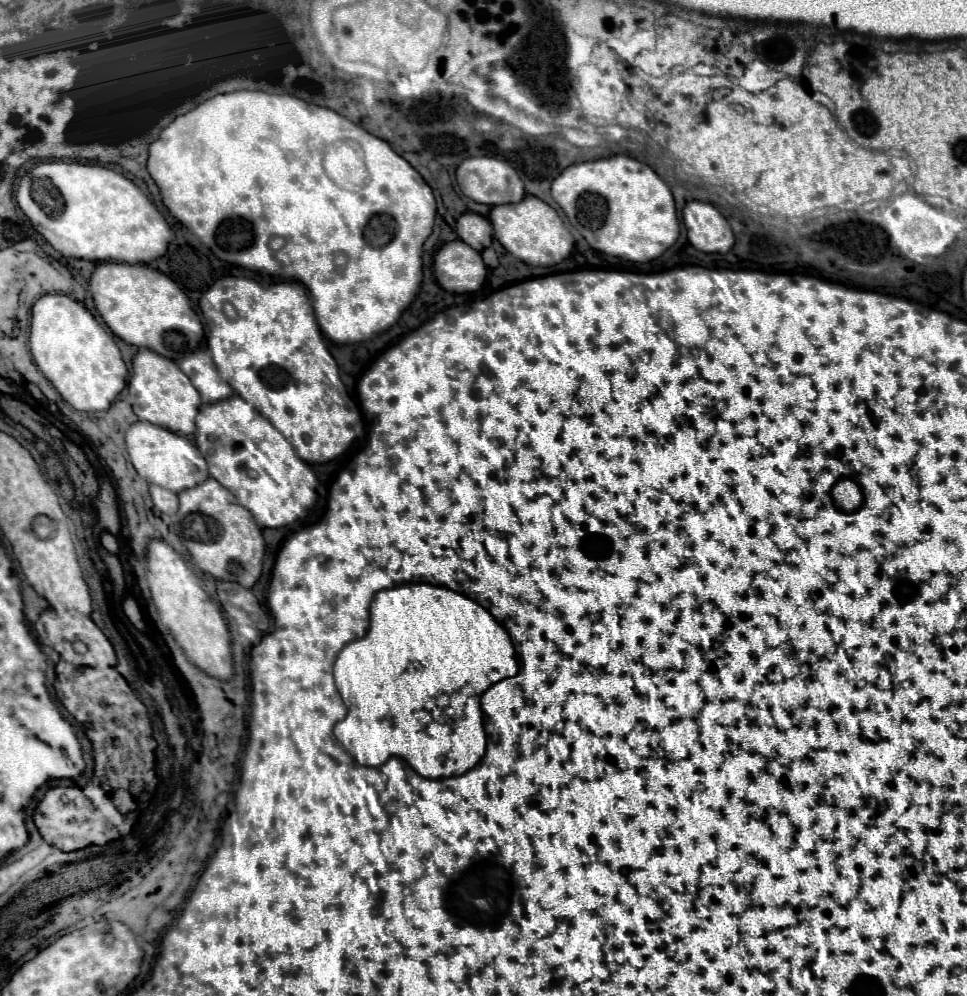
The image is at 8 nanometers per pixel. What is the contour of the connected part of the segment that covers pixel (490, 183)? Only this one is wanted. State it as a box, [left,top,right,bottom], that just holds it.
[456,156,524,206]

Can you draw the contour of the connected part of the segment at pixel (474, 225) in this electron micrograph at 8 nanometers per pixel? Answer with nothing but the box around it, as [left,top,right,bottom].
[456,212,492,250]

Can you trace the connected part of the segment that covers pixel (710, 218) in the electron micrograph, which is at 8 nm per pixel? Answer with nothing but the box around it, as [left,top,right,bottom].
[682,200,734,254]

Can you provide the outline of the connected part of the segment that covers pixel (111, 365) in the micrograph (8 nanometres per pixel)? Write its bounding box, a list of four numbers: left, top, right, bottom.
[30,294,128,412]

